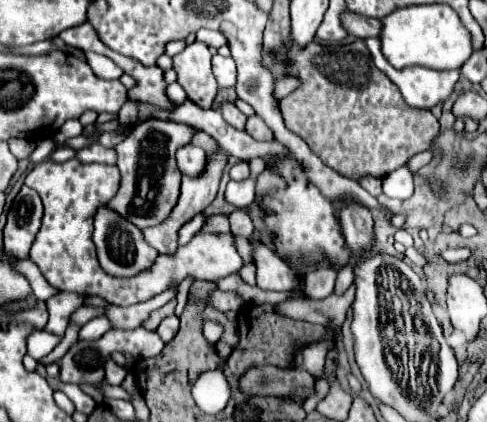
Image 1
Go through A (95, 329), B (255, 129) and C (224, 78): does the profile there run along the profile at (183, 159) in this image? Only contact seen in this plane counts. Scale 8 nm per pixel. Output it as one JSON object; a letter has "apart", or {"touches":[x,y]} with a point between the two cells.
{"A":"apart","B":"apart","C":"apart"}

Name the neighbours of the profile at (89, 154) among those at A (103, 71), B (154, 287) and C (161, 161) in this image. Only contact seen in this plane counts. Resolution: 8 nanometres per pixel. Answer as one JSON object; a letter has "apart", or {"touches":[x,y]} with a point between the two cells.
{"A":"apart","B":{"touches":[94,163]},"C":{"touches":[117,155]}}

